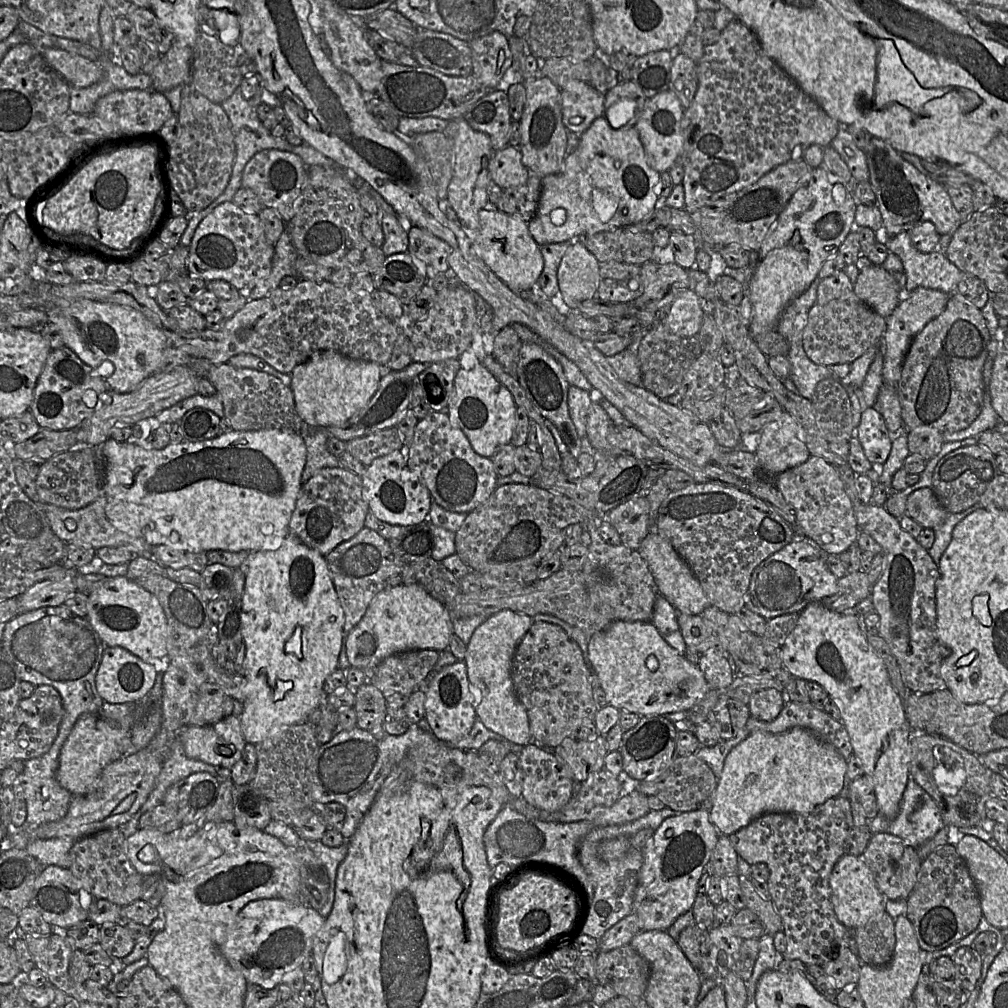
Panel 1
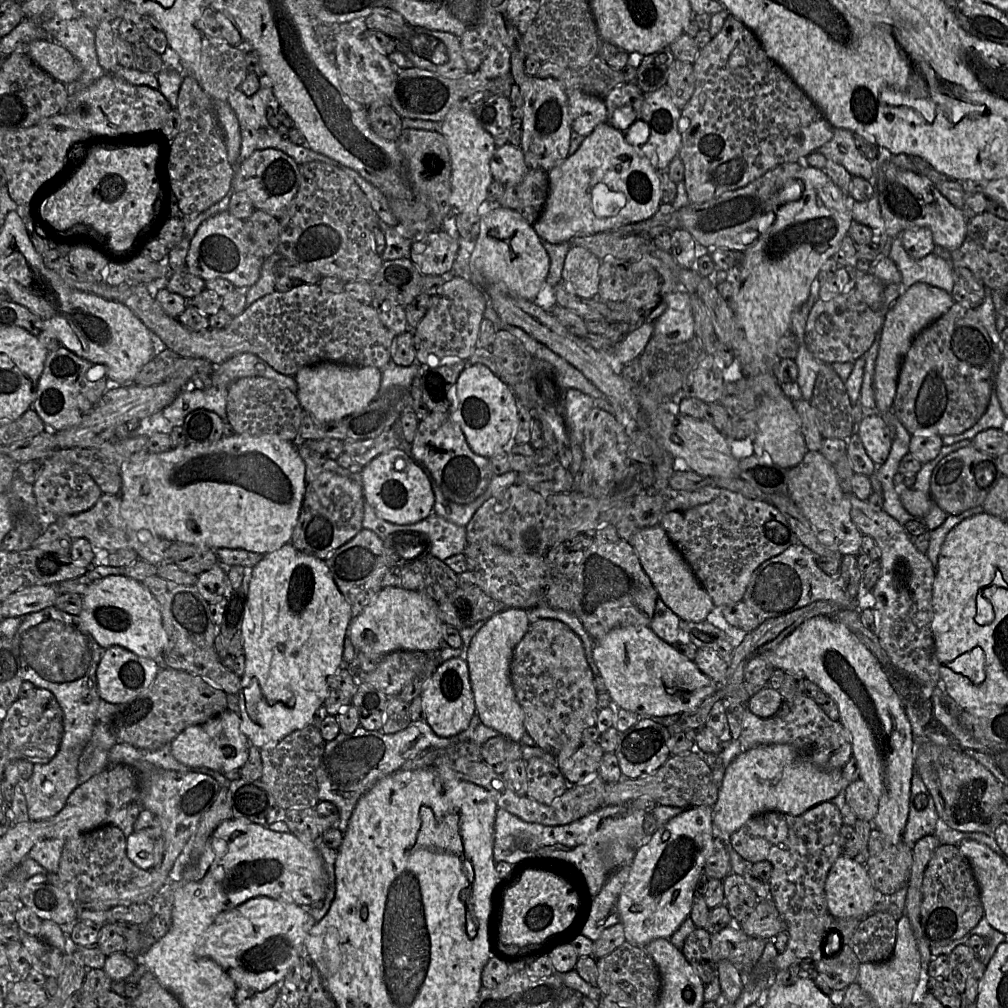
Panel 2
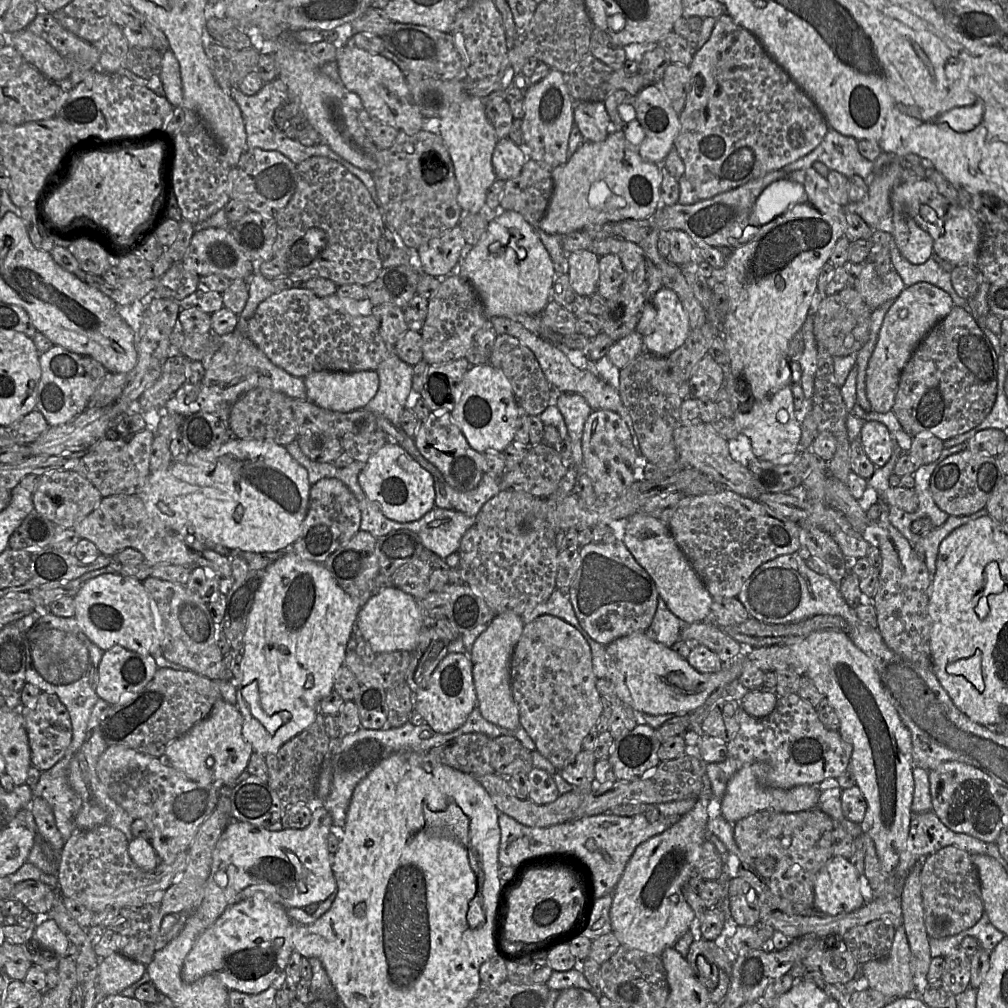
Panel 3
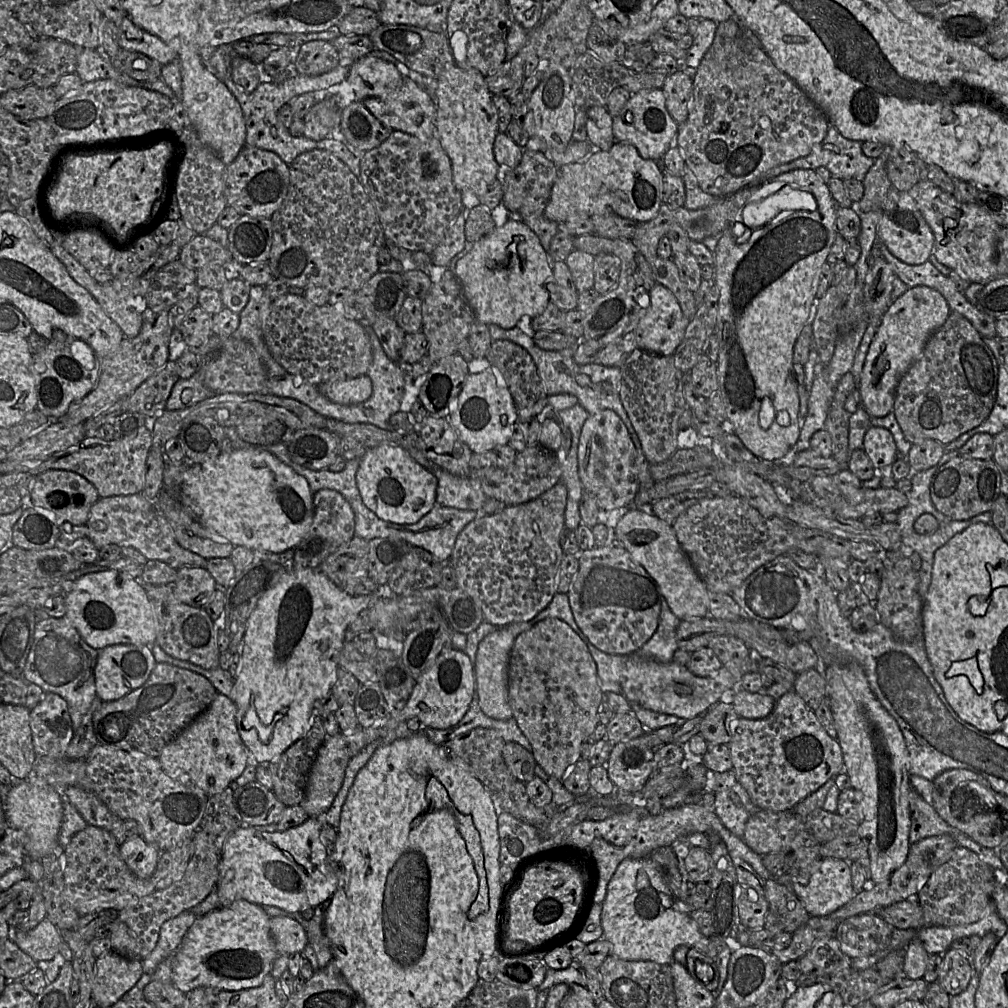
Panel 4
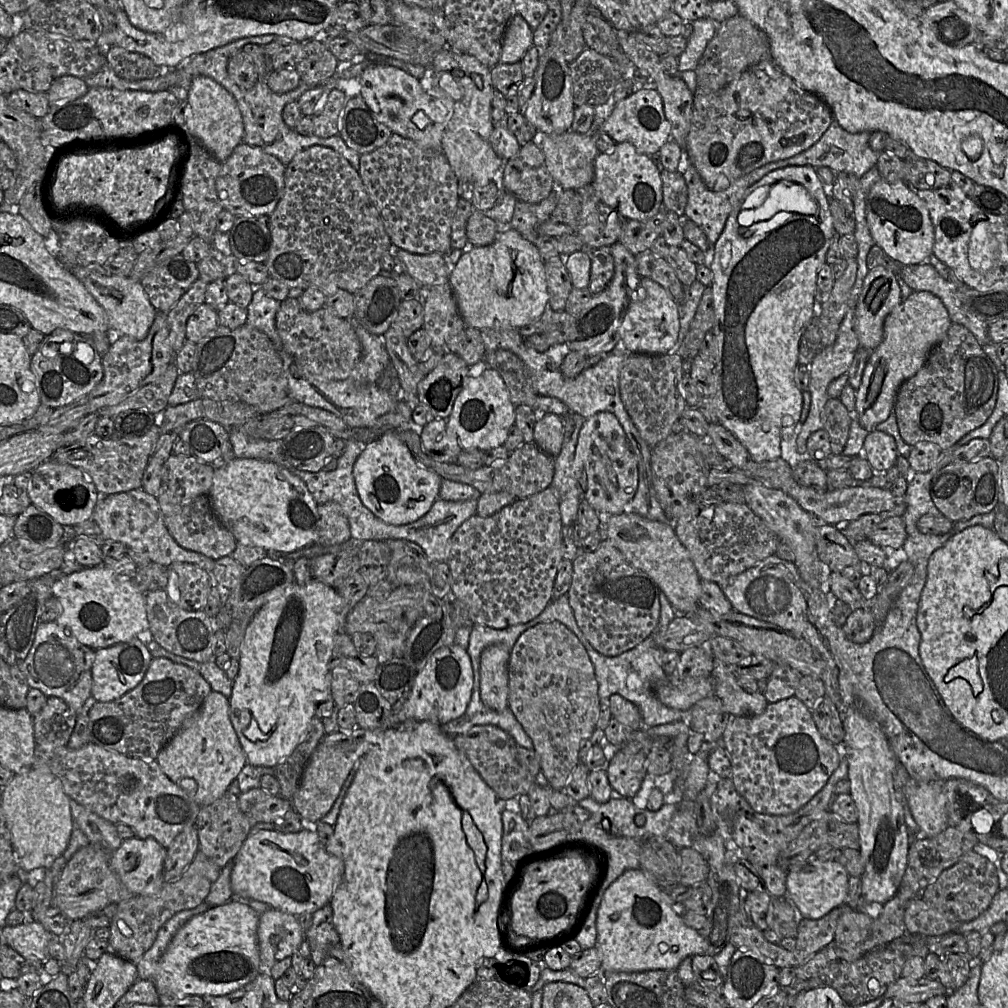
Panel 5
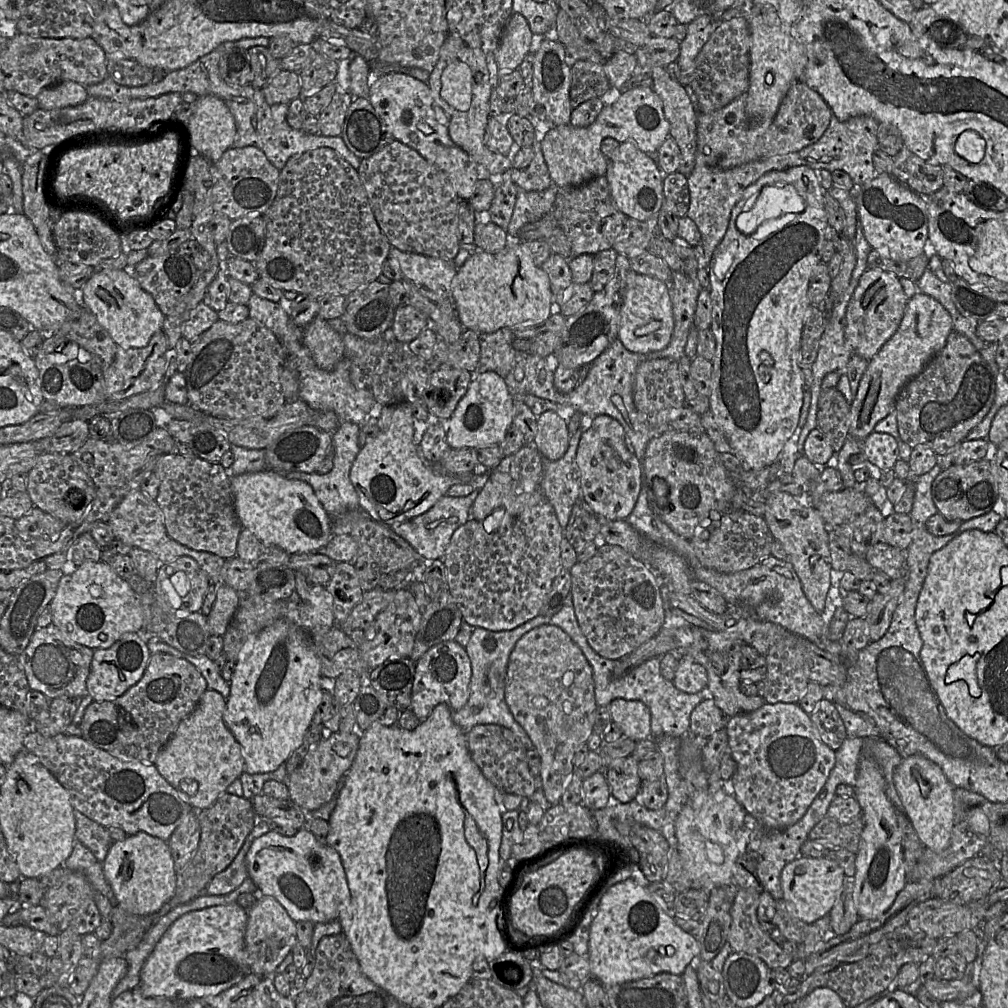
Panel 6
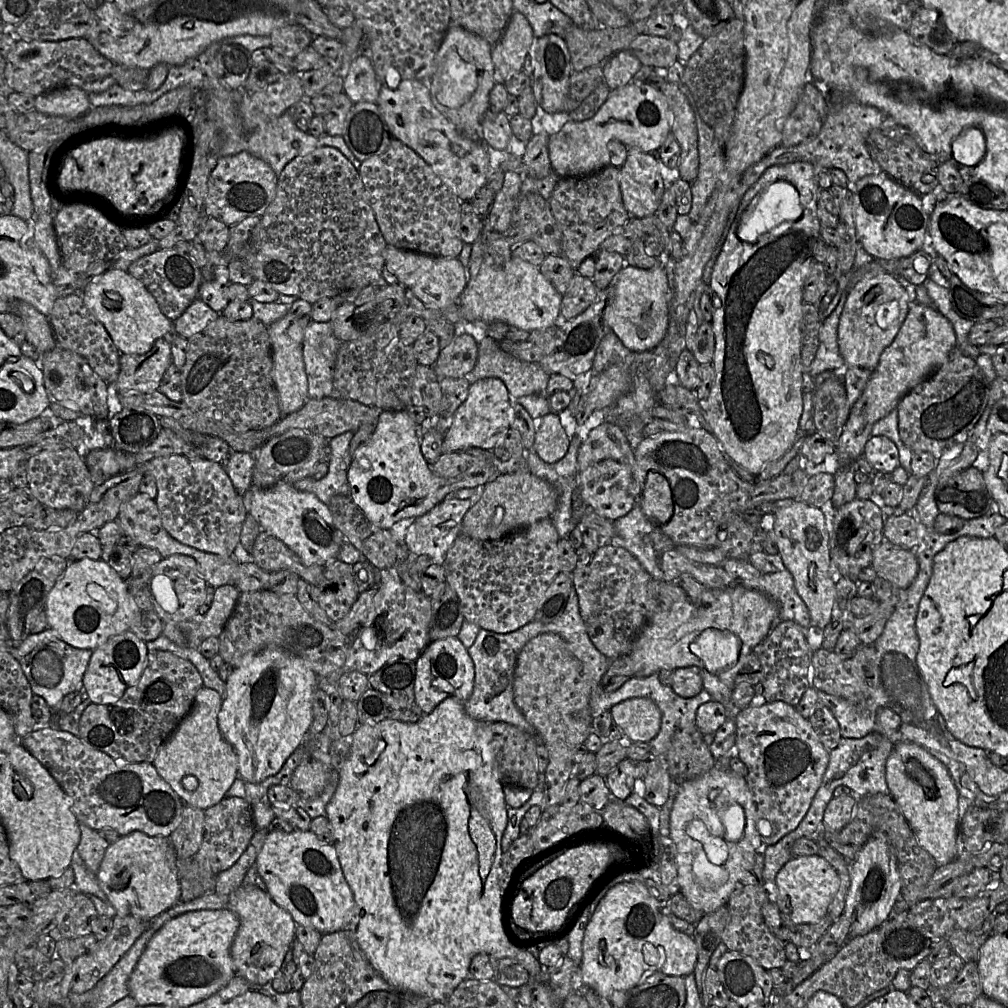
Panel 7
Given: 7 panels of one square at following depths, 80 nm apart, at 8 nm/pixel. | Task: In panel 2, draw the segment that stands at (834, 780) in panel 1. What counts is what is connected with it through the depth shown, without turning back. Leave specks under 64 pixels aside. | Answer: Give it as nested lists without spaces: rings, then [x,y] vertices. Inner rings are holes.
[[[786,744],[761,745],[744,751],[733,759],[725,771],[723,781],[719,787],[717,801],[712,807],[714,829],[716,829],[722,835],[731,835],[740,827],[742,827],[753,816],[770,811],[782,812],[793,816],[801,815],[810,808],[822,802],[831,801],[841,790],[846,787],[848,783],[843,779],[841,771],[842,769],[822,769],[816,767],[802,759],[792,746]]]

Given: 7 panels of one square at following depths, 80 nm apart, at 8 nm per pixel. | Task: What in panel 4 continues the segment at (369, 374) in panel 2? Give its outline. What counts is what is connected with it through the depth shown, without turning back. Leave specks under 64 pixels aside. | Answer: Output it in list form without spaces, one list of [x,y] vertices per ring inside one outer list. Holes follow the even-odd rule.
[[[367,374],[348,380],[321,383],[318,388],[330,401],[342,405],[362,403],[373,392],[372,381]]]

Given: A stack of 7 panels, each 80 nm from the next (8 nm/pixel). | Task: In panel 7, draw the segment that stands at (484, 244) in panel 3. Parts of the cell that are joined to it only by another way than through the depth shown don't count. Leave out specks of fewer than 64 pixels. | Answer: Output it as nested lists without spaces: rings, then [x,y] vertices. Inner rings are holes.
[[[485,253],[479,273],[468,280],[457,305],[462,318],[469,324],[488,325],[502,321],[509,326],[531,332],[559,323],[562,297],[539,267],[516,257],[505,267],[497,267],[493,258]]]

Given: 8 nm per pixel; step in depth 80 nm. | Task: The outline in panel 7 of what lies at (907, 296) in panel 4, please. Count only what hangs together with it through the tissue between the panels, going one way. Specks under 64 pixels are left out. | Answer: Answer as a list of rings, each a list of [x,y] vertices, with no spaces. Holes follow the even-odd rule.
[[[916,302],[910,303],[906,319],[893,342],[882,352],[877,367],[873,370],[861,396],[851,407],[843,433],[835,447],[840,467],[850,465],[863,456],[865,445],[870,439],[873,425],[893,409],[901,398],[948,360],[952,349],[957,346],[957,337],[951,322],[935,307]]]

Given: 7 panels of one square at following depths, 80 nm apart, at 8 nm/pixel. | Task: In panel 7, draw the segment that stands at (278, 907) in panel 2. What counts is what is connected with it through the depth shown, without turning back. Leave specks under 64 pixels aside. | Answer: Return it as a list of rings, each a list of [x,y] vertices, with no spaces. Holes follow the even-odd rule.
[[[230,908],[199,910],[167,921],[149,940],[128,981],[129,995],[141,1006],[187,1007],[198,1003],[226,986],[236,975],[231,945],[239,929],[237,915]]]

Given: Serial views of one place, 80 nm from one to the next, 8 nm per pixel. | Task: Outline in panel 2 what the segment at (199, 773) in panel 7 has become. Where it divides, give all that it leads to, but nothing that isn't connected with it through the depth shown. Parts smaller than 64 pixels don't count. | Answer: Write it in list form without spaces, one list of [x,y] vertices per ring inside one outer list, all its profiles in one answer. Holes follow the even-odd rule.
[[[229,709],[212,717],[205,723],[189,726],[171,743],[171,752],[180,763],[191,767],[205,767],[219,773],[239,771],[246,763],[251,746],[248,738],[241,730],[239,713]]]

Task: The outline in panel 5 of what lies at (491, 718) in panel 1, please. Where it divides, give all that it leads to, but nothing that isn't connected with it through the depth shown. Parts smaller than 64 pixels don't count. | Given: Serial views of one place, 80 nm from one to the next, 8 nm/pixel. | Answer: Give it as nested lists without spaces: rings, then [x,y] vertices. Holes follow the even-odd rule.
[[[490,645],[480,655],[480,697],[494,711],[508,708],[508,661],[510,651],[503,645]]]

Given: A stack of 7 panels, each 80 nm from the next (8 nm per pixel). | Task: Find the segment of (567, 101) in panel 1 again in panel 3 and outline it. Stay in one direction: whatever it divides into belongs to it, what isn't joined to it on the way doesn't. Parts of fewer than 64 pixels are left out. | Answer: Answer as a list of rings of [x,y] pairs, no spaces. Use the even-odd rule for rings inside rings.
[[[575,102],[574,123],[586,142],[603,142],[612,130],[612,122],[603,102]]]

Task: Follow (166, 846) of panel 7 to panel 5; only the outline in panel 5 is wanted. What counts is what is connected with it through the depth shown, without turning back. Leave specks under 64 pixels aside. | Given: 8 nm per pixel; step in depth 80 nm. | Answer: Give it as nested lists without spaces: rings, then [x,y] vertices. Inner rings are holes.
[[[128,838],[110,857],[110,865],[133,895],[154,895],[163,885],[167,849],[154,838]]]

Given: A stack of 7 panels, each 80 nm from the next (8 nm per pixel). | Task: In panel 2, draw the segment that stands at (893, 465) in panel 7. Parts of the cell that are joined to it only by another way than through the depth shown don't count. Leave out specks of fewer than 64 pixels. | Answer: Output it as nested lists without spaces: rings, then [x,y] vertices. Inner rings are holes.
[[[880,415],[863,417],[856,434],[871,460],[876,465],[883,465],[889,457],[893,442],[889,427],[883,418]]]

